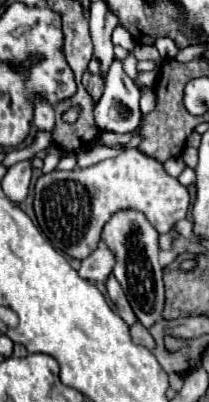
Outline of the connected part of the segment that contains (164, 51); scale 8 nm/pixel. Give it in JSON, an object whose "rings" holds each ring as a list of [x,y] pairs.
{"rings":[[[168,37],[158,38],[154,46],[157,48],[162,59],[174,58],[179,51],[175,43]]]}

